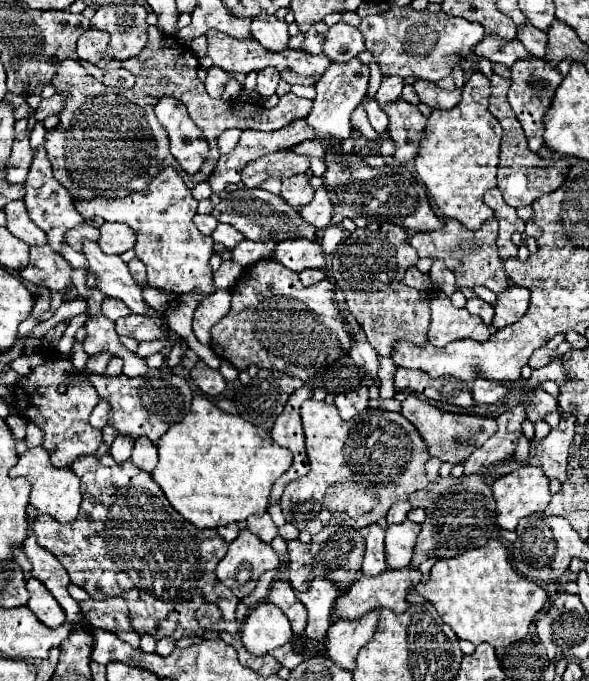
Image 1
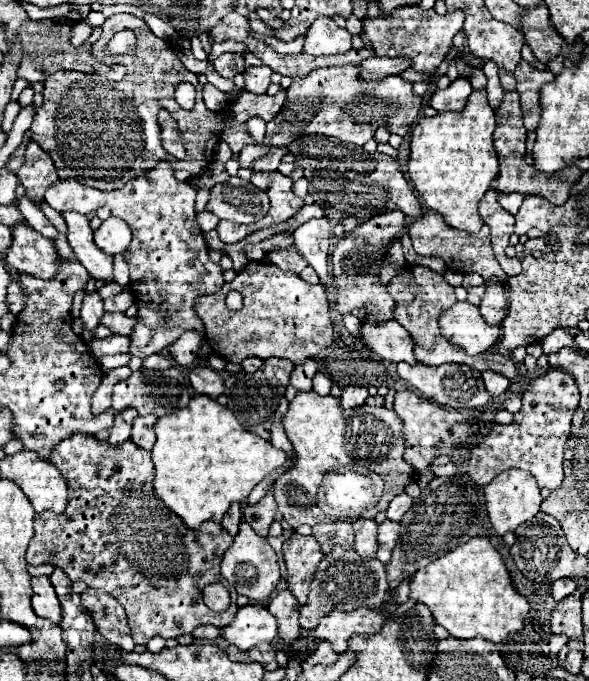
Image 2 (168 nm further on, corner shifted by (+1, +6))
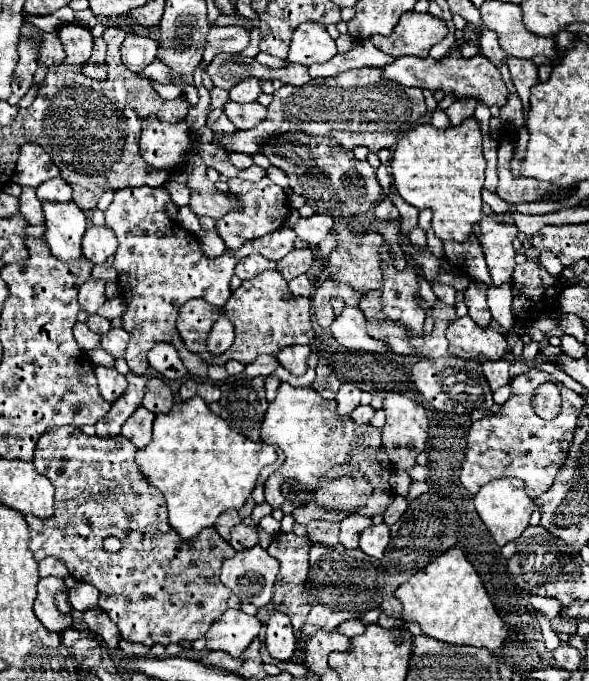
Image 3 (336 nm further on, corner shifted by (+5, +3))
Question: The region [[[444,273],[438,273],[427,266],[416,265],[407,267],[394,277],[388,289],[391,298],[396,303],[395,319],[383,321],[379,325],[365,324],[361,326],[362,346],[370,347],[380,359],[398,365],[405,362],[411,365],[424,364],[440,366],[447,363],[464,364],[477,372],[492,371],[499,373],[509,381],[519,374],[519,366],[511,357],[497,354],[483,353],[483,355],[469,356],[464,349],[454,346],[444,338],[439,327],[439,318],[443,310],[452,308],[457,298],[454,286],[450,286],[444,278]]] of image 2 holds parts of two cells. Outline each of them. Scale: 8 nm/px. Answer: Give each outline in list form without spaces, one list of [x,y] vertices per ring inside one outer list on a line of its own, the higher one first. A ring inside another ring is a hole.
[[[416,265],[399,272],[391,285],[388,285],[391,298],[396,303],[395,320],[408,330],[409,335],[412,335],[413,343],[415,343],[414,354],[418,361],[428,366],[440,366],[447,363],[464,364],[477,370],[477,372],[492,371],[499,373],[509,381],[514,380],[514,377],[519,374],[519,371],[516,370],[519,369],[519,366],[511,357],[488,353],[469,356],[464,349],[450,344],[441,334],[440,314],[443,310],[452,308],[454,303],[457,302],[454,294],[455,287],[450,286],[444,277],[444,273],[435,272],[427,266]]]
[[[395,319],[383,321],[379,325],[363,323],[361,329],[362,346],[370,347],[386,363],[421,364],[414,354],[415,343],[413,343],[412,335],[409,335],[408,330]]]

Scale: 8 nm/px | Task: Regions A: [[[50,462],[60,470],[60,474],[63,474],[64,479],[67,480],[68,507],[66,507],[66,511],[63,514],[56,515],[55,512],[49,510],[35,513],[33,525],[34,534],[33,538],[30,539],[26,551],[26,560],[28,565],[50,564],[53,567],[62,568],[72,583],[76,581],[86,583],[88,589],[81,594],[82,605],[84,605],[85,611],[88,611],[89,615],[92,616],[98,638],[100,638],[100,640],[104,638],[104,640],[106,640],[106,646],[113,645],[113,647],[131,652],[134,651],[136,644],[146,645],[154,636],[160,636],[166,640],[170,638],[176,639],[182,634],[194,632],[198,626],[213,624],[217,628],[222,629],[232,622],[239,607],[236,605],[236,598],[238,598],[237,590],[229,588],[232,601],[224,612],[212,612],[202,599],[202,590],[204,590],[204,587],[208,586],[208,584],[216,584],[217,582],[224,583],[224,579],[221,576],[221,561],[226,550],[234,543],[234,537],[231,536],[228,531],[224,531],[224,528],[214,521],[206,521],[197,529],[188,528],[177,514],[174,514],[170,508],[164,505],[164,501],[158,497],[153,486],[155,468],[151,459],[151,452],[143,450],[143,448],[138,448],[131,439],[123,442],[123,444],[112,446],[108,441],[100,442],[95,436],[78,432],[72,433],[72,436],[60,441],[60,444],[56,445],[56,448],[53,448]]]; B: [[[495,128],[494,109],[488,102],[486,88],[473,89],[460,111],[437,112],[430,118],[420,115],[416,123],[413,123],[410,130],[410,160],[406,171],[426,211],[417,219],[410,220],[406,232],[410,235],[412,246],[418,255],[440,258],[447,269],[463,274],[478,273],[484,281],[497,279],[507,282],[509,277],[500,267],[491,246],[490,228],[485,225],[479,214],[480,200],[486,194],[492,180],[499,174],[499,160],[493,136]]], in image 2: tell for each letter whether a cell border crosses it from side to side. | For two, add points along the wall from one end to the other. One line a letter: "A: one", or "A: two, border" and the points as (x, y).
A: two, border (88, 589), (93, 588), (106, 591), (119, 603), (125, 612), (131, 637), (136, 643)
B: two, border (426, 210), (435, 210), (443, 217), (446, 223), (471, 233), (475, 233), (484, 224)

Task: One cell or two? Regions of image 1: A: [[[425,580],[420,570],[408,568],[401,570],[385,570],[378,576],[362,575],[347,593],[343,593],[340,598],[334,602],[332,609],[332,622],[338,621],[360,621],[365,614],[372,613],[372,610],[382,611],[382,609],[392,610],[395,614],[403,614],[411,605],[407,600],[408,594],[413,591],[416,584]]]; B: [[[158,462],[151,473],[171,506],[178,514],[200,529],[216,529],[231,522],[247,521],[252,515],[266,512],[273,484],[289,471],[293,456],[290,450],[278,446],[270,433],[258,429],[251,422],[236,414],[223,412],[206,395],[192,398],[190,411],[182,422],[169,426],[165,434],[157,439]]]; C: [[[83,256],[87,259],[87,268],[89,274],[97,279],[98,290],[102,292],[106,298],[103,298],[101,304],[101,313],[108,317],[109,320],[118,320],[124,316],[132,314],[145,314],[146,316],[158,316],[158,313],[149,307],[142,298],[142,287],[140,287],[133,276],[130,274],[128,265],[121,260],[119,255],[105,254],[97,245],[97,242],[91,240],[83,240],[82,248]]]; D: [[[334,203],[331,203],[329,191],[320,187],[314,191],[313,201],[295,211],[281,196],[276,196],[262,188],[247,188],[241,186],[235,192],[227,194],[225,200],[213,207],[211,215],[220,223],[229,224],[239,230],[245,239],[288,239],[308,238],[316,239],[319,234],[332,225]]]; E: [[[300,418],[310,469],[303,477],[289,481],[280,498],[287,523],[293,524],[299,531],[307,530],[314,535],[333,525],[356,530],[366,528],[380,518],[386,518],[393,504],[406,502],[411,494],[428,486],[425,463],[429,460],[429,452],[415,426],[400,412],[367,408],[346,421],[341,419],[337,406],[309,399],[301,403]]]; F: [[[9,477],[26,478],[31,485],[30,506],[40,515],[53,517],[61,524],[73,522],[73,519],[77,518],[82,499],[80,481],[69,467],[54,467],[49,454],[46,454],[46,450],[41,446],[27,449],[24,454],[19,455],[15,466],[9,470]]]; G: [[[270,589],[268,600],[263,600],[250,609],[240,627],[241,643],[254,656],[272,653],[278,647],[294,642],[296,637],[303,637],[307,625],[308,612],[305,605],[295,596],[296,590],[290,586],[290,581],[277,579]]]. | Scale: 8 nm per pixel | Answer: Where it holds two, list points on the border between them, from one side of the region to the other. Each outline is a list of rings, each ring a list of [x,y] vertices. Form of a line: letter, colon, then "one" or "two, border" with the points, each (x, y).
A: one
B: one
C: two, border (106, 297), (117, 297), (132, 312)
D: two, border (298, 212), (301, 220), (311, 225), (319, 233)
E: one
F: one
G: two, border (267, 600), (274, 604), (288, 619), (290, 630), (295, 637)

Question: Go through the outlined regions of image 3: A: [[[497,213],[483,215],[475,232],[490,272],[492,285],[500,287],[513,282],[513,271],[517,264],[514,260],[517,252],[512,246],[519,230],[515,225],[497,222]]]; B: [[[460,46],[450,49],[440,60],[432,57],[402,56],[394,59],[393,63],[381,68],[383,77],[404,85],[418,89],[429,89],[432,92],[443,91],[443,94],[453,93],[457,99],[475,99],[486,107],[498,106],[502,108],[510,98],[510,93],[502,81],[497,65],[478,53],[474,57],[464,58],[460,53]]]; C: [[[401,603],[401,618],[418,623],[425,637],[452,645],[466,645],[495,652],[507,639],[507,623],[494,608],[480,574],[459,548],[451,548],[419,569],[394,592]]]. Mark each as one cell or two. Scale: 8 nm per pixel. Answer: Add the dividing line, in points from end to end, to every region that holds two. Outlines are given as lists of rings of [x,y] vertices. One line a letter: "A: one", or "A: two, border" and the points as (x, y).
A: one
B: one
C: one

